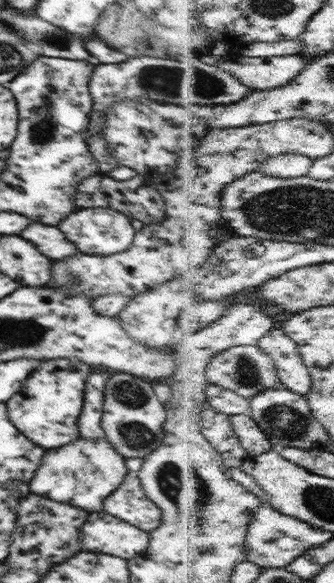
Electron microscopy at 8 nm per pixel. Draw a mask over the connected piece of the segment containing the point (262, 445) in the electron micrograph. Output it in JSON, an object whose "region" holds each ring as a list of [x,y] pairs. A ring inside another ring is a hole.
{"region":[[[252,414],[231,415],[234,428],[250,456],[260,456],[274,449],[273,440]]]}

